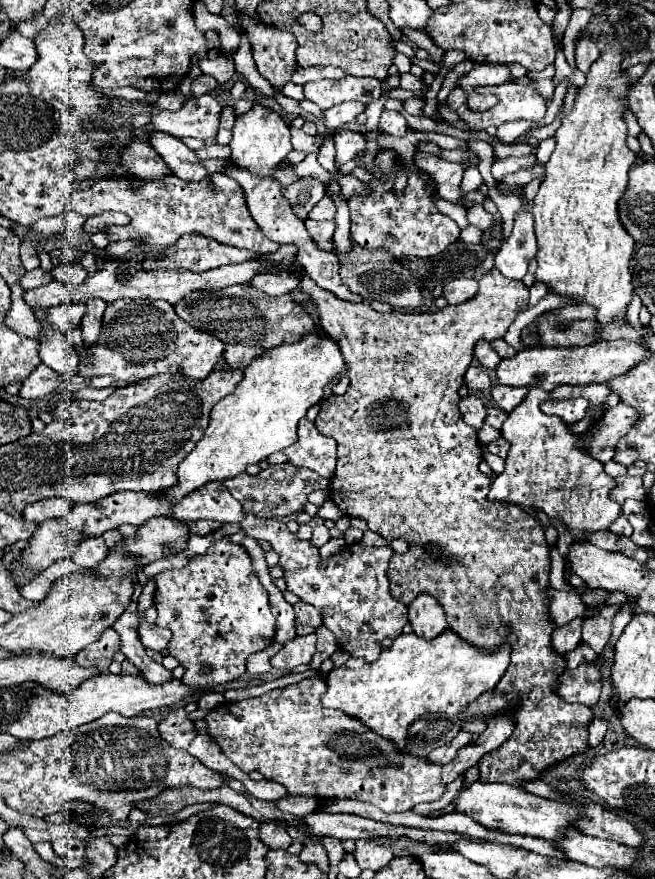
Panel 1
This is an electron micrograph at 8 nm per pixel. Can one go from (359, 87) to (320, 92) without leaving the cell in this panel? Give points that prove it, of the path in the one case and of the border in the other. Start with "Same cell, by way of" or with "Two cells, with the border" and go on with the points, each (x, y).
Same cell, by way of (351, 94)

